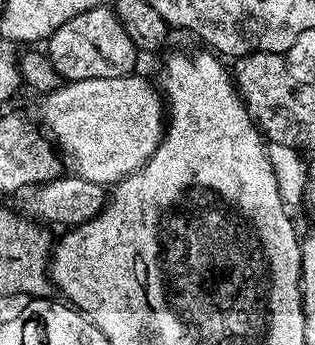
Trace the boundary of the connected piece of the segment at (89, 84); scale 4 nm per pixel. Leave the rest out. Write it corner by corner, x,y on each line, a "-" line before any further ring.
137,75
70,80
54,92
40,97
37,116
45,123
44,131
51,137
68,167
69,164
73,167
70,168
72,175
87,178
87,182
116,186
120,180
138,172
155,154
161,137
165,135
167,108
158,85

